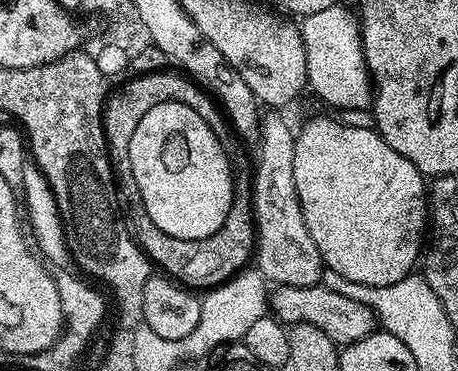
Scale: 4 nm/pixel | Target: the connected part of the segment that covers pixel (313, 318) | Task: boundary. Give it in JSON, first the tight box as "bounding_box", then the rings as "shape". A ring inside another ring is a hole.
{"bounding_box":[270,283,378,346],"shape":[[[323,283],[309,288],[275,285],[270,292],[270,312],[285,326],[303,323],[318,326],[318,330],[322,330],[322,334],[328,335],[338,346],[357,344],[378,328],[376,315],[370,306],[366,306],[355,295],[343,296],[325,288]]]}

